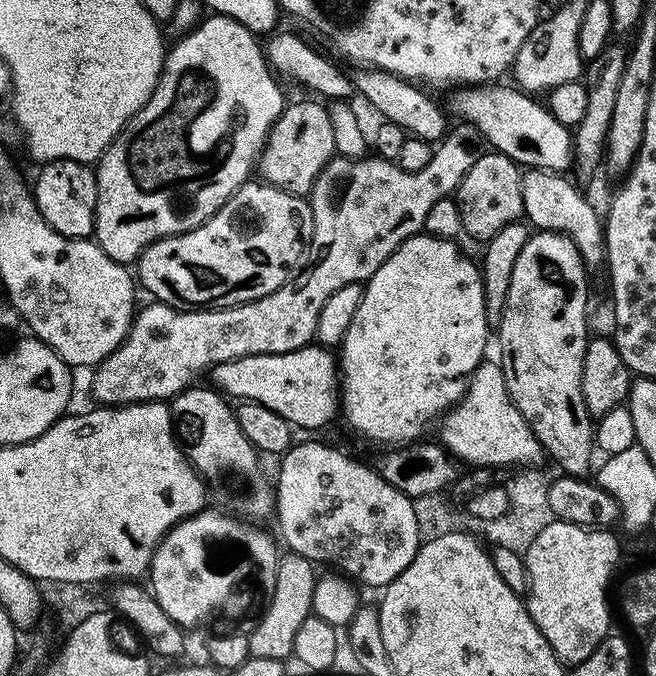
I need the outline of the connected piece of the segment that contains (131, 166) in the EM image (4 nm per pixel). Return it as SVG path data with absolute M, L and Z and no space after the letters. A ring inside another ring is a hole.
M212 14L209 17L209 20L207 18L201 19L193 30L185 32L176 40L177 44L173 48L171 45L167 49L164 57L164 69L160 71L160 77L152 92L152 97L148 99L142 110L138 110L138 114L132 116L127 126L113 138L112 145L105 150L103 156L95 165L96 217L94 218L94 239L99 248L119 264L131 265L139 260L140 255L146 250L146 246L150 246L154 241L189 232L198 226L202 226L202 222L210 219L239 188L249 183L251 176L248 175L254 172L257 167L260 154L264 150L264 143L268 141L268 132L272 125L276 123L276 119L284 113L286 107L284 92L276 85L275 78L277 79L277 77L262 51L261 41L260 44L256 41L259 40L257 33L251 32L246 26L242 26L242 22L232 20L228 16Z

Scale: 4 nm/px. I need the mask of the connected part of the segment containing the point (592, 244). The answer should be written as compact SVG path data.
M529 168L522 175L522 206L527 223L541 232L561 232L576 243L580 256L589 269L605 263L604 225L596 208L568 181L567 175Z

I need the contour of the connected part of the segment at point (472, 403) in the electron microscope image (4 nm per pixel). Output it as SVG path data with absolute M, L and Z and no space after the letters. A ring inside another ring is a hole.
M482 362L472 371L472 375L468 378L468 390L464 393L463 398L455 406L443 413L442 419L439 421L439 424L441 423L440 437L438 437L439 443L445 452L451 454L464 466L494 469L504 466L500 464L536 466L534 464L539 462L540 456L542 457L542 449L538 438L534 434L534 430L530 430L526 418L522 418L518 406L514 406L514 402L506 390L506 378L503 370L500 369L499 363L488 363Z

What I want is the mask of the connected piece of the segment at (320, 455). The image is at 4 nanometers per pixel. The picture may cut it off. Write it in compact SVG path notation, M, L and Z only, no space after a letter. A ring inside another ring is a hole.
M293 443L283 453L284 476L276 476L276 516L280 520L280 532L287 547L302 554L317 566L333 564L337 573L351 578L357 585L383 590L387 588L410 562L414 562L421 541L415 518L413 500L402 490L390 486L375 467L363 464L328 444Z

